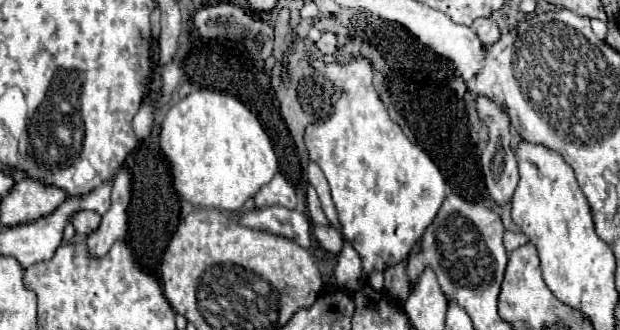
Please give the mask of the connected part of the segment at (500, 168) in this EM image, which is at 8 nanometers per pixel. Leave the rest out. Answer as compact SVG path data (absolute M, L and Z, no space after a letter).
M477 98L477 112L479 118L487 124L489 128L489 142L481 154L481 166L483 166L483 176L485 176L485 184L487 184L487 192L489 196L495 200L497 206L503 206L511 200L517 182L519 182L519 174L517 174L517 160L515 154L509 146L509 116L489 98Z

